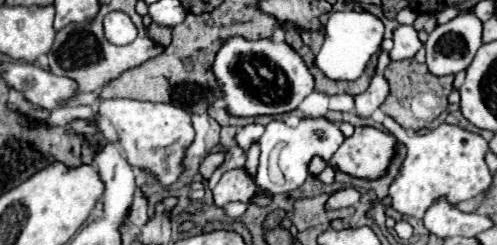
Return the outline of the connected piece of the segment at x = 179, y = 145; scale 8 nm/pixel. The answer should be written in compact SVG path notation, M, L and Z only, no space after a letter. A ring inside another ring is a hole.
M104 99L98 105L98 113L102 117L108 117L110 123L114 125L120 145L132 167L140 167L146 173L152 173L152 177L156 177L160 185L164 187L180 179L180 175L184 173L182 161L196 135L188 111L168 103L148 103L148 101L134 101L134 99Z

